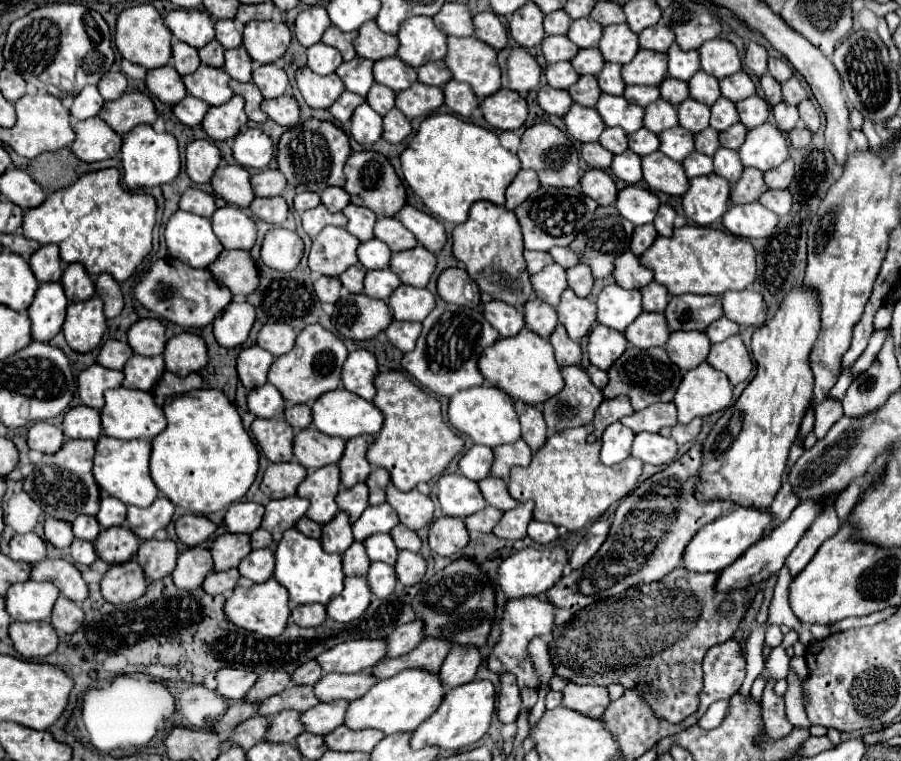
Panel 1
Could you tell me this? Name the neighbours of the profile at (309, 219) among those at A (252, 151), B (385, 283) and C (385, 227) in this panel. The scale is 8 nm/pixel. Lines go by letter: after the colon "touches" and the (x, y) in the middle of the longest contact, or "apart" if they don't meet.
A: apart
B: apart
C: apart

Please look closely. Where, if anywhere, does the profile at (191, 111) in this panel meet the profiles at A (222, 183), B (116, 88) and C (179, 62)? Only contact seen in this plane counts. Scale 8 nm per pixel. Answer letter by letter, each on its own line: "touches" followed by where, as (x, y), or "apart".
A: apart
B: apart
C: apart

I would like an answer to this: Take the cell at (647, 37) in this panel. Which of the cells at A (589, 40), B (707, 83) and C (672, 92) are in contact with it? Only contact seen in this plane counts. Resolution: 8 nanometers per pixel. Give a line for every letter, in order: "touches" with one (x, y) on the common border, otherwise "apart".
A: apart
B: apart
C: apart

